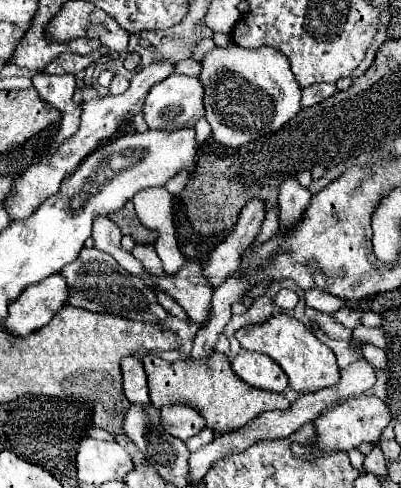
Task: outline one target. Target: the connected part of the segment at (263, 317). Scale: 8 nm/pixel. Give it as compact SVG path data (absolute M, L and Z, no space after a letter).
M291 279L273 281L273 283L269 285L267 293L265 293L263 297L257 297L257 299L249 305L249 309L243 313L243 317L249 321L249 325L259 325L259 323L265 323L267 319L271 319L271 317L273 317L273 315L277 315L277 313L293 317L291 309L281 309L281 307L271 305L271 301L273 301L273 297L275 297L275 293L277 293L279 289L291 289L291 291L295 291L299 297L301 297L301 293L303 293L303 289L301 289L301 287L297 287Z

